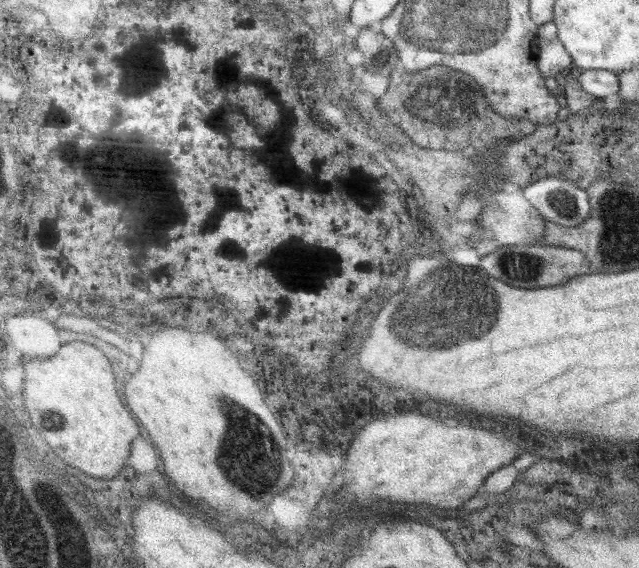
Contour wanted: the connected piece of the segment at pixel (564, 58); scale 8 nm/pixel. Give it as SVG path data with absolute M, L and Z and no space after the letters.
M538 39L538 61L536 68L543 78L554 77L556 73L566 73L572 68L571 57L556 39L543 41Z

